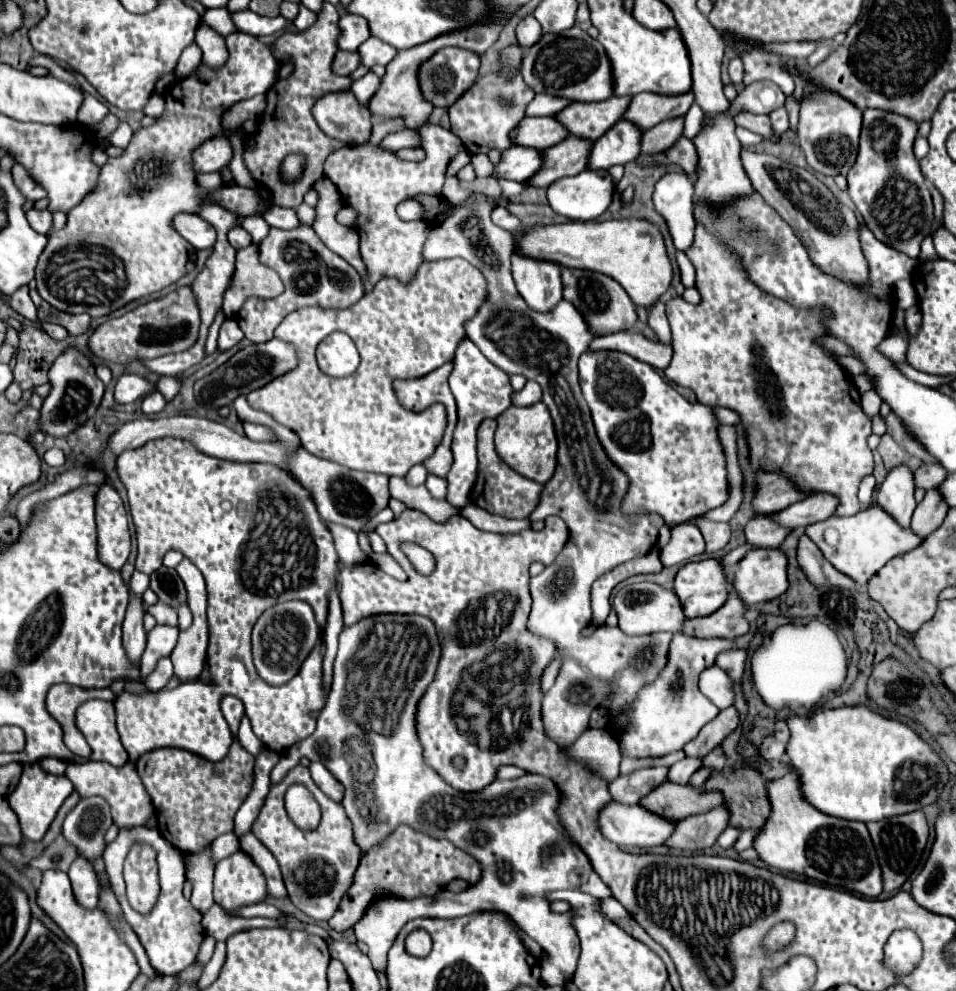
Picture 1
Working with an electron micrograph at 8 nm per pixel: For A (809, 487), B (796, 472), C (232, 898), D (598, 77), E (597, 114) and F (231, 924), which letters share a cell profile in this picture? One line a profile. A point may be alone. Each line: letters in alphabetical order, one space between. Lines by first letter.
A B
C
D
E
F

